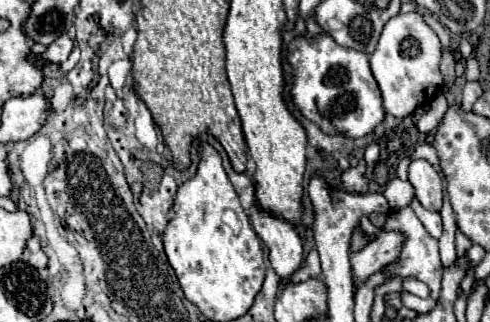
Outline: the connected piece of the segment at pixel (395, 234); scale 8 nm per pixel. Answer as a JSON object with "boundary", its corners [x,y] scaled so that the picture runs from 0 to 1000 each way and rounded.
{"boundary":[[[747,671],[735,680],[735,708],[767,730],[767,742],[751,755],[739,780],[714,798],[718,860],[727,885],[739,885],[755,854],[763,854],[784,823],[812,804],[820,780],[820,755],[829,748],[829,730],[820,730],[820,717],[788,717],[788,711],[767,708]]]}

